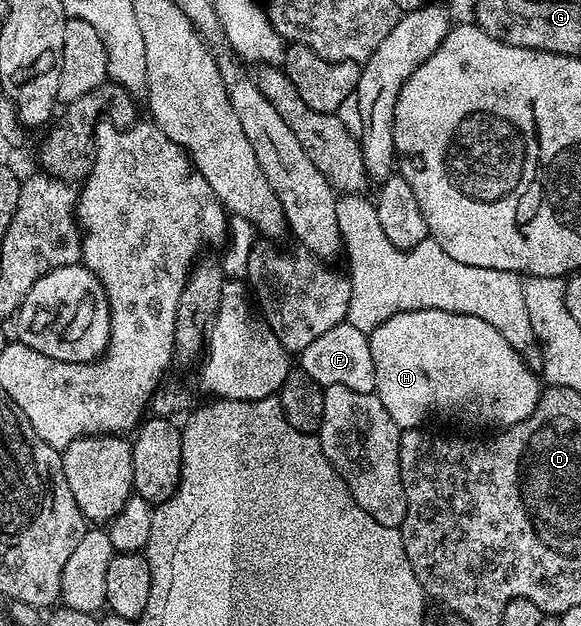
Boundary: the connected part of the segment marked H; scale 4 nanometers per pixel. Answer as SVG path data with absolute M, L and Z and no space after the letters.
M438 309L403 311L379 323L368 339L371 359L375 359L377 368L375 392L400 430L424 426L432 413L450 413L461 421L485 421L489 417L489 405L493 405L493 421L497 427L514 425L535 411L543 392L542 378L517 354L515 347L491 323L483 323L483 319L471 315Z

